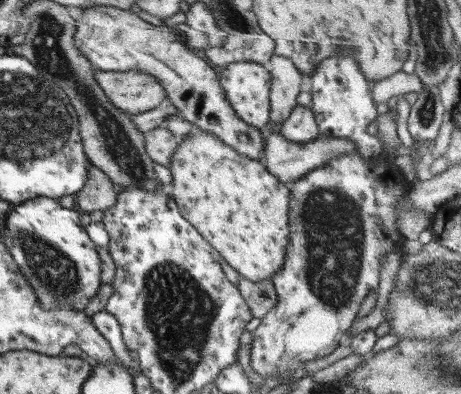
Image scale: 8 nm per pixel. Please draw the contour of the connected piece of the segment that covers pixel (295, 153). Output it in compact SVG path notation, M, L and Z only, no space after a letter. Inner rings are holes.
M273 133L264 139L264 151L262 151L261 161L264 163L266 170L272 173L272 176L289 185L292 181L298 180L304 174L310 172L310 169L320 167L320 165L326 163L330 157L338 157L342 153L352 153L352 151L358 151L358 148L350 138L319 136L312 142L295 143L285 139L278 133Z

